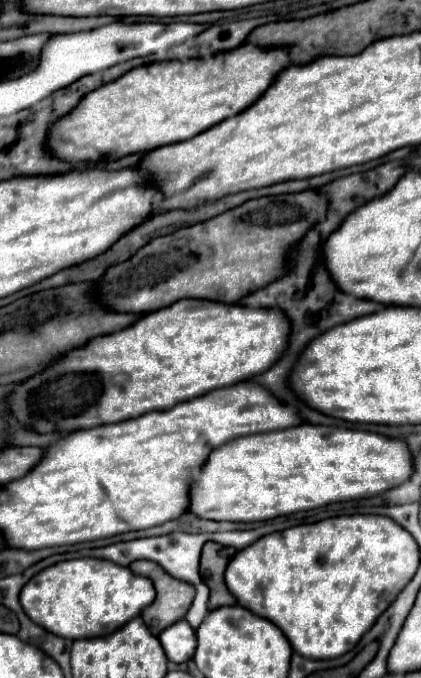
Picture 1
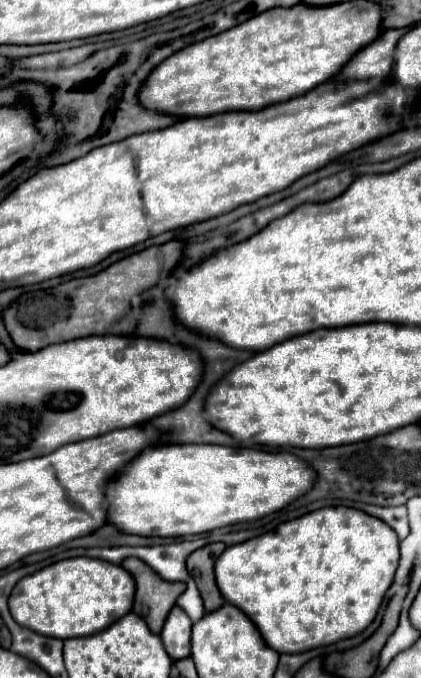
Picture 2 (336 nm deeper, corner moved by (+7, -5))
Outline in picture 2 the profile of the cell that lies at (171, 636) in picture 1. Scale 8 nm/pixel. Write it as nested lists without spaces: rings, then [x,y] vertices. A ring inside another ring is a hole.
[[[175,605],[161,631],[161,639],[173,661],[179,661],[191,655],[191,625],[193,623],[187,617],[187,613]]]

